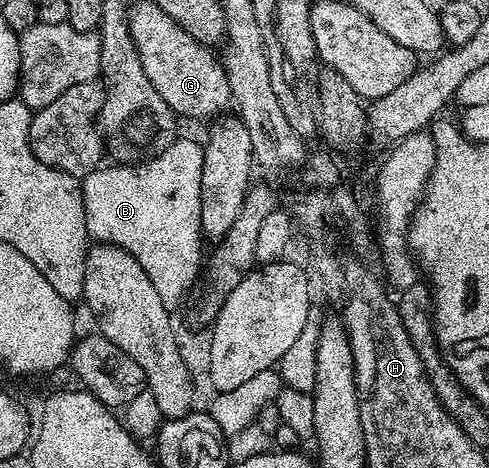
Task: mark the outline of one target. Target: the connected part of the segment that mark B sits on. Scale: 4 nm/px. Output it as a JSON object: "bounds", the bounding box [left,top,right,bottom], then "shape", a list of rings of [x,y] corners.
{"bounds":[82,136,203,312],"shape":[[[180,136],[170,144],[170,148],[152,158],[135,164],[104,164],[82,180],[87,233],[97,243],[120,246],[134,255],[169,312],[175,311],[175,306],[179,304],[184,294],[184,282],[190,281],[195,274],[197,277],[202,268],[200,193],[203,159],[203,145],[192,138]]]}

